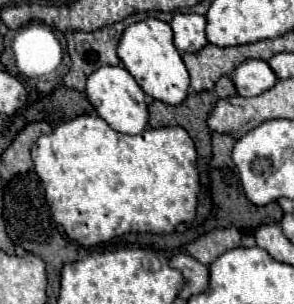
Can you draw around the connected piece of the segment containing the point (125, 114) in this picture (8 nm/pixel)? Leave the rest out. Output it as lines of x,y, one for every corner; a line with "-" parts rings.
101,66
87,78
87,98
97,114
121,134
139,134
147,128
147,102
141,86
123,66

